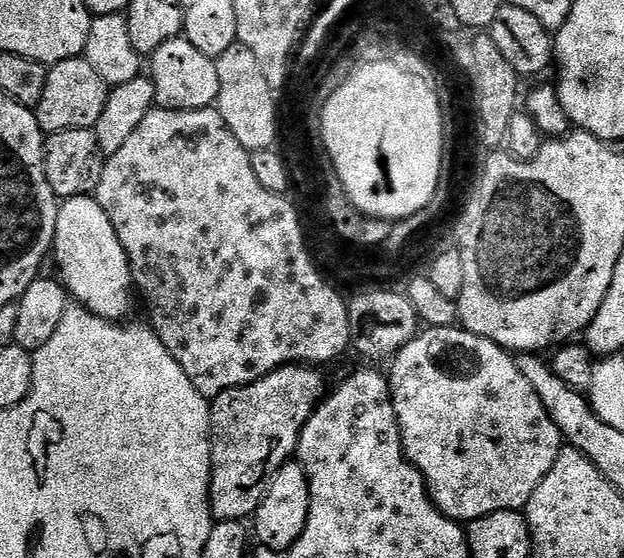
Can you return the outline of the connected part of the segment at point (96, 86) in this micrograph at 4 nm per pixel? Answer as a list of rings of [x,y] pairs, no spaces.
[[[83,56],[66,59],[51,66],[46,87],[42,90],[42,99],[34,107],[40,130],[45,135],[58,131],[95,130],[98,119],[102,119],[109,92],[110,86],[102,79],[102,75],[98,75],[98,71],[94,71],[94,67],[90,67],[90,63]]]

